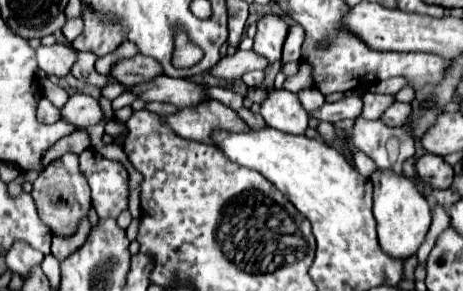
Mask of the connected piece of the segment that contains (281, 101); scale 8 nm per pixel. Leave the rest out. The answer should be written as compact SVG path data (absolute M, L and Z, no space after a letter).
M266 89L266 101L260 103L260 115L268 127L302 135L308 127L308 113L302 109L298 95L286 89Z

